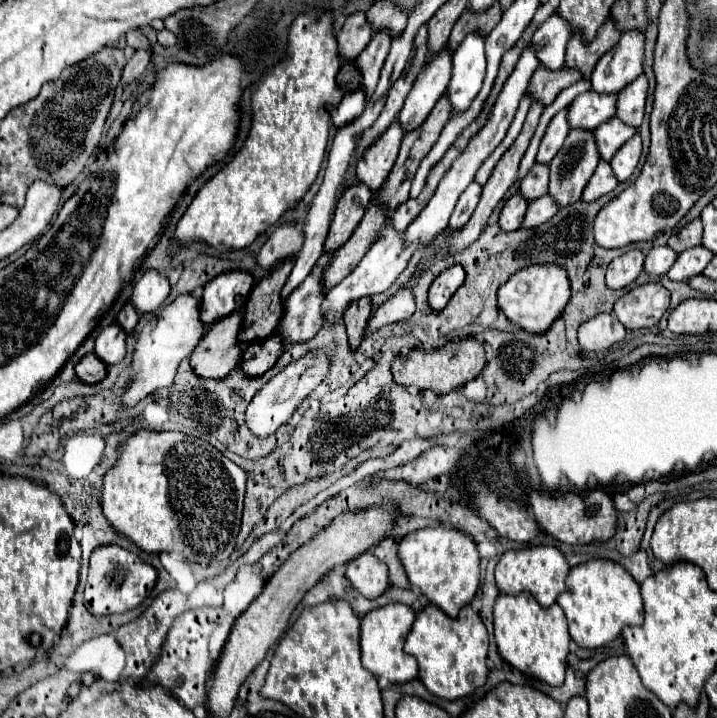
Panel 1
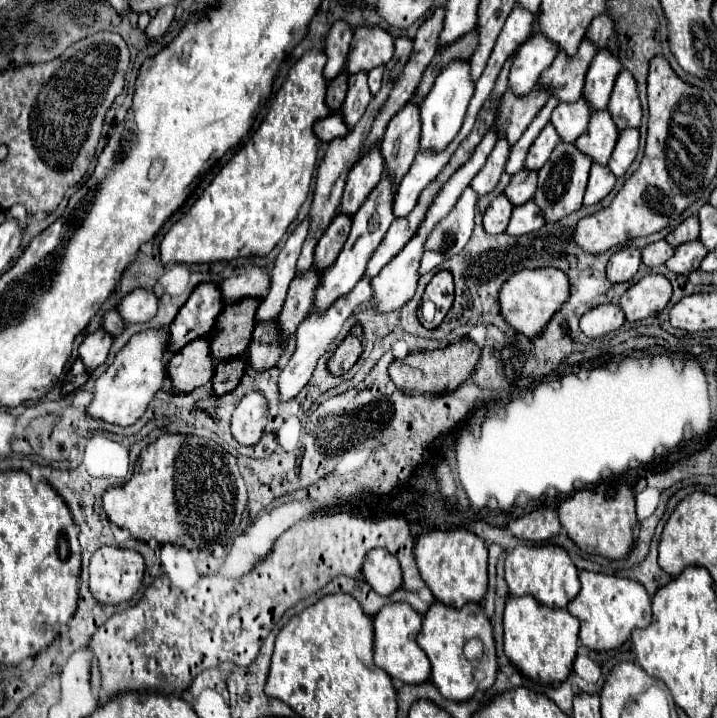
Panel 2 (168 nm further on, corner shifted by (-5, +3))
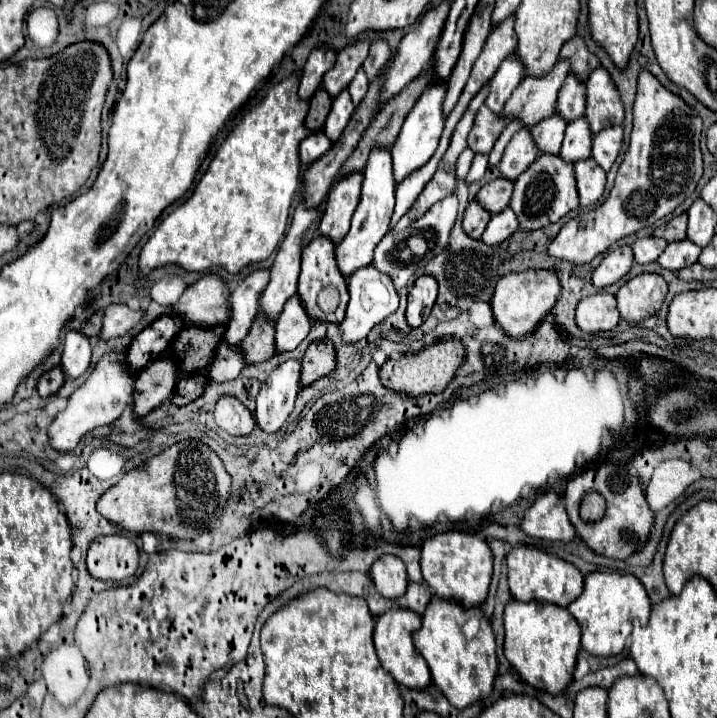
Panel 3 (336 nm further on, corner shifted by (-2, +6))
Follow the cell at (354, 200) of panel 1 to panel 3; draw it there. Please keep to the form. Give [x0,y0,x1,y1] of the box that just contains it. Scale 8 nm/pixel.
[299,236,349,322]

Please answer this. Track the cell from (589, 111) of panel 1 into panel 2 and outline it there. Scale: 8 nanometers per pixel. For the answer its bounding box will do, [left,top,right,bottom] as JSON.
[550,99,592,143]

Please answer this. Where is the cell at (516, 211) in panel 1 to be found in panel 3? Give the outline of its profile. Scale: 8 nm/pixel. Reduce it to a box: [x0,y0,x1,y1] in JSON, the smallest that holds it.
[463,200,491,238]

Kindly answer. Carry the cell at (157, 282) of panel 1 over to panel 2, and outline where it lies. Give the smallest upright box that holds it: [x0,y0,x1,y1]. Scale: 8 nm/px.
[118,289,158,325]

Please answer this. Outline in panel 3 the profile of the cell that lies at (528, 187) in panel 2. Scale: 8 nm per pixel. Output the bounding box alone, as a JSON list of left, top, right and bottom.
[477,178,513,214]

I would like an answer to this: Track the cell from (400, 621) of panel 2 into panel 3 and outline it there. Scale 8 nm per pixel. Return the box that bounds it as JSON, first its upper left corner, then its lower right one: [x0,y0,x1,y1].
[373,608,431,688]

